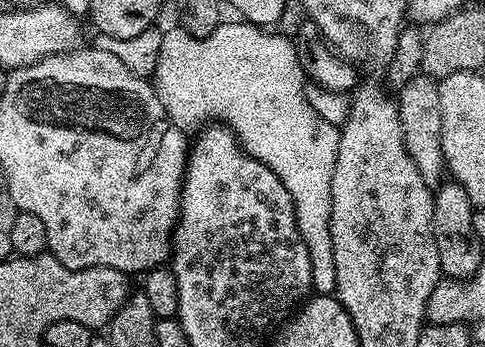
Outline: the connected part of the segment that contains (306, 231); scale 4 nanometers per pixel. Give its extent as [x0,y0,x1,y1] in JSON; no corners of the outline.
[154,20,341,294]

